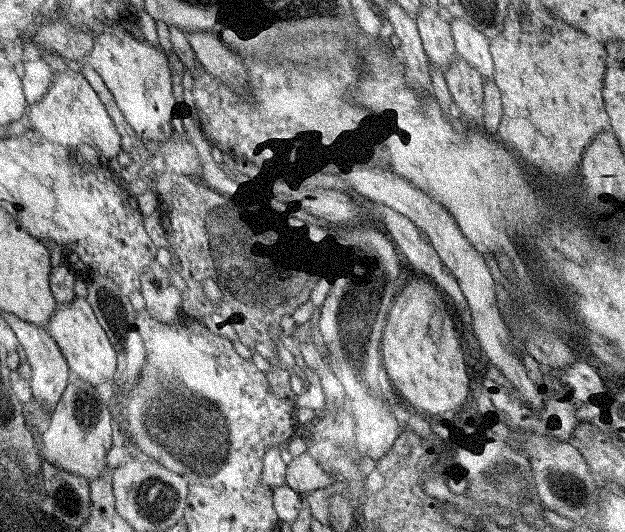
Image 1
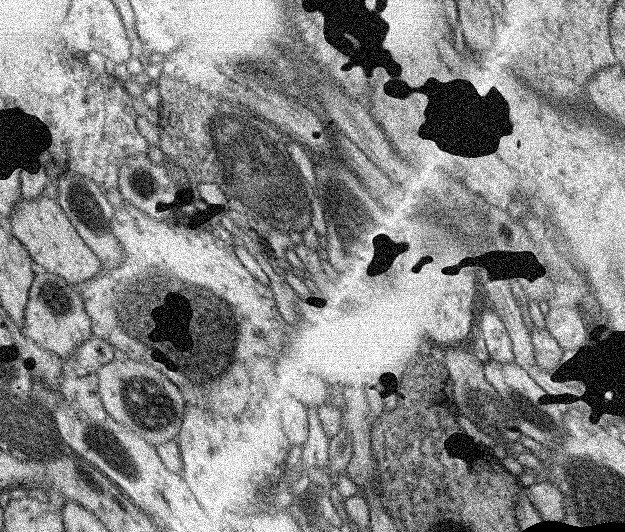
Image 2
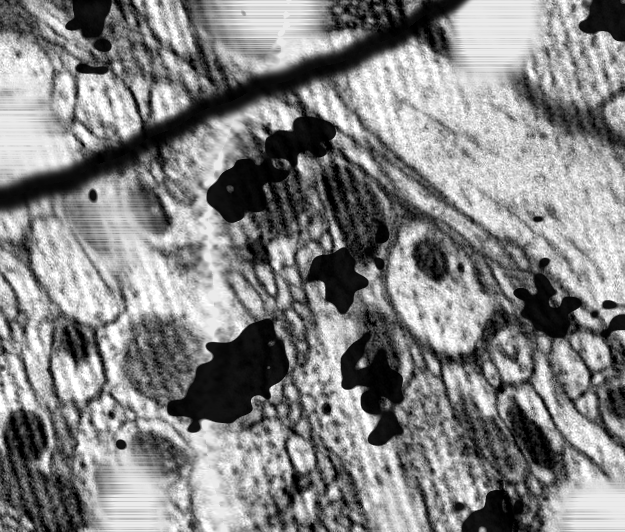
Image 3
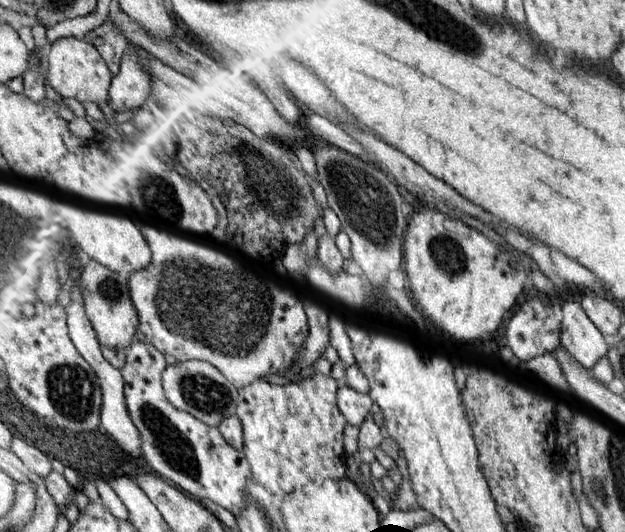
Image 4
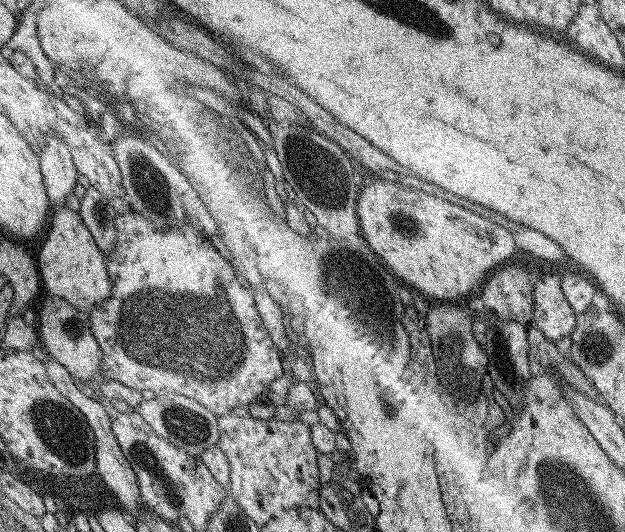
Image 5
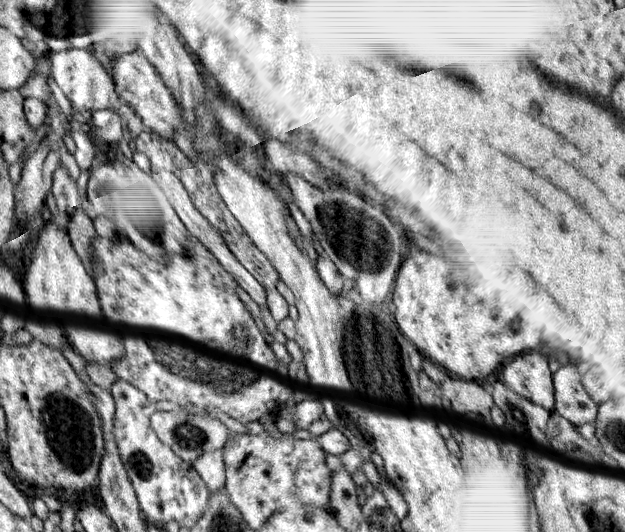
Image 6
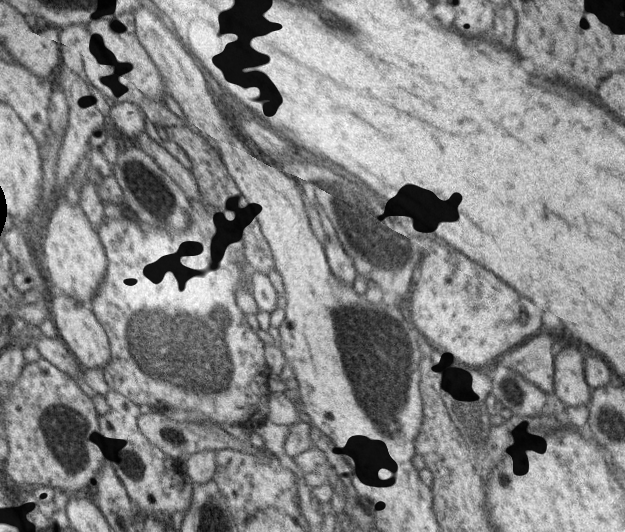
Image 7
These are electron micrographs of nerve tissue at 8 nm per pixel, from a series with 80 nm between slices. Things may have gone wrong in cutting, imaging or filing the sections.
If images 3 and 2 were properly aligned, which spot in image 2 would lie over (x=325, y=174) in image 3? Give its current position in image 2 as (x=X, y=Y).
(x=315, y=168)

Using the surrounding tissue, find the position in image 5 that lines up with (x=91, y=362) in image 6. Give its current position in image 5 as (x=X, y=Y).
(x=74, y=368)

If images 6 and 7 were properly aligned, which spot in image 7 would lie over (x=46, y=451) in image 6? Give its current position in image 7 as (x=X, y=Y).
(x=36, y=450)

